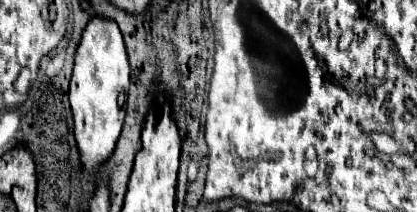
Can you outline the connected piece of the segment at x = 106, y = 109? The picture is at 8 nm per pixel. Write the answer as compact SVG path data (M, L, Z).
M91 17L81 33L75 51L75 65L69 91L69 101L75 119L75 139L79 145L81 161L91 175L99 171L99 165L105 159L109 159L121 135L127 89L129 89L129 61L121 31L113 19Z

